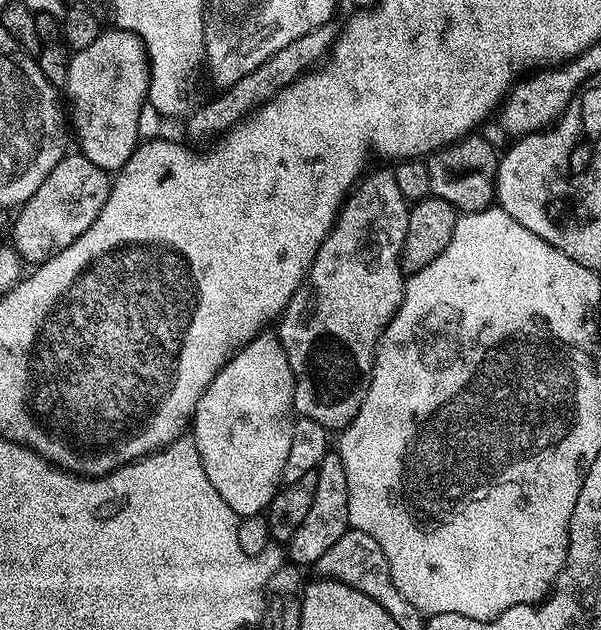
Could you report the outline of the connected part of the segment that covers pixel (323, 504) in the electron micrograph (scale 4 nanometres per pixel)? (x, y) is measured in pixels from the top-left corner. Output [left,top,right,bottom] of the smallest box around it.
[288,451,350,566]

